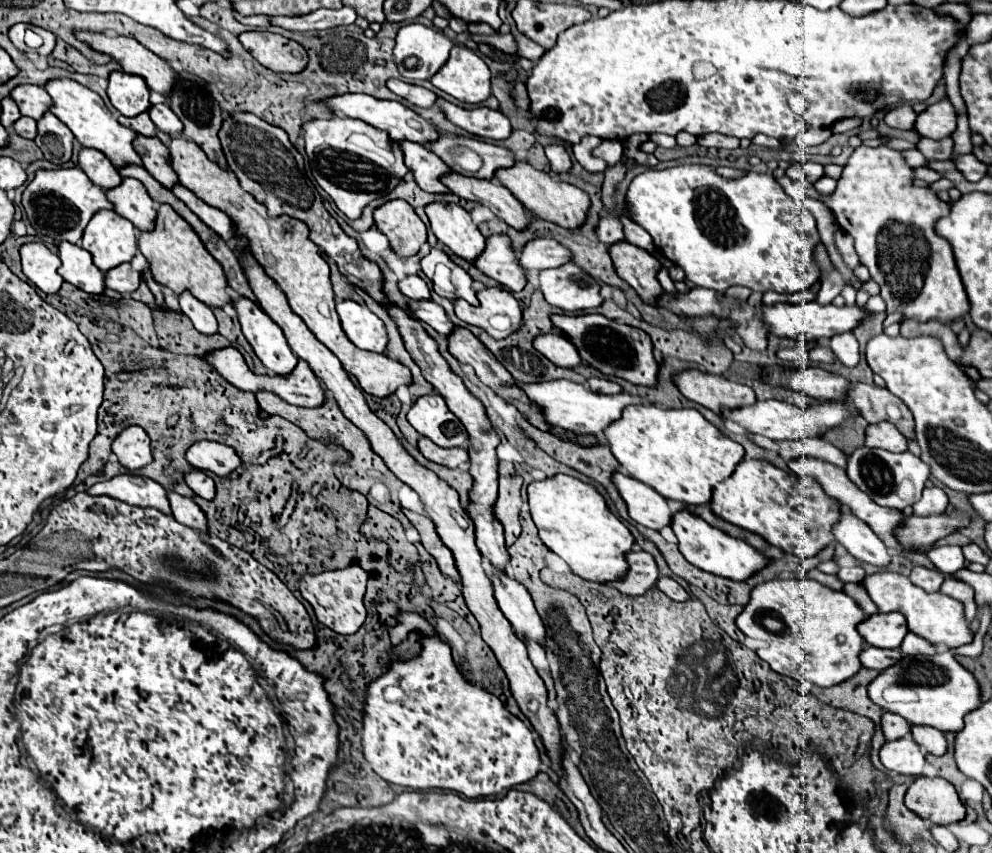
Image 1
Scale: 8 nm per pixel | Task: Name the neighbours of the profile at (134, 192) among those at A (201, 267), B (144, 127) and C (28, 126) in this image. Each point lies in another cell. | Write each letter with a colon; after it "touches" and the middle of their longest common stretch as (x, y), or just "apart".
A: touches (153, 221)
B: apart
C: apart

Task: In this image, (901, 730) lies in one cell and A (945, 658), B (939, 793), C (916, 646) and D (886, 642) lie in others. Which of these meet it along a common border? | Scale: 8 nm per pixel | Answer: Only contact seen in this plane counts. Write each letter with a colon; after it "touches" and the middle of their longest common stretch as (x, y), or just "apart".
A: touches (898, 715)
B: apart
C: apart
D: apart

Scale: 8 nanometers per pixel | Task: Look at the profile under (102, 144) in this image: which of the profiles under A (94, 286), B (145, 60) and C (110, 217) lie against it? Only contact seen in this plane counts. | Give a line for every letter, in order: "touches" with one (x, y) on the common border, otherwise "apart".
A: apart
B: apart
C: apart

